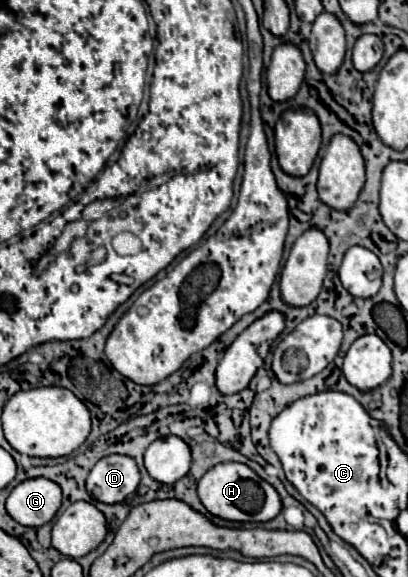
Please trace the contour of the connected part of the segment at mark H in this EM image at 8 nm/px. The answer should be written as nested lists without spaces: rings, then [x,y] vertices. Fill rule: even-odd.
[[[225,462],[211,468],[199,480],[197,494],[209,514],[231,522],[269,522],[283,508],[275,488],[265,480],[261,480],[249,466],[237,464],[237,462]]]

